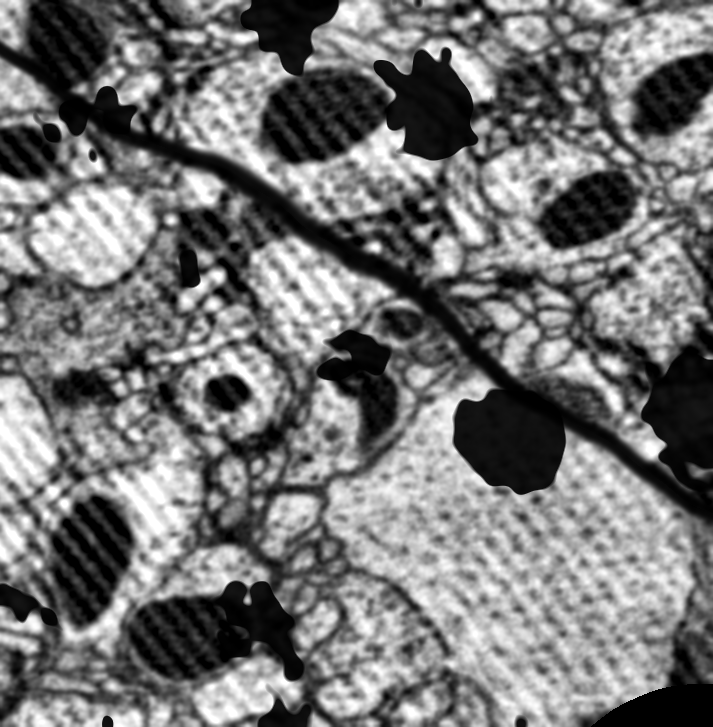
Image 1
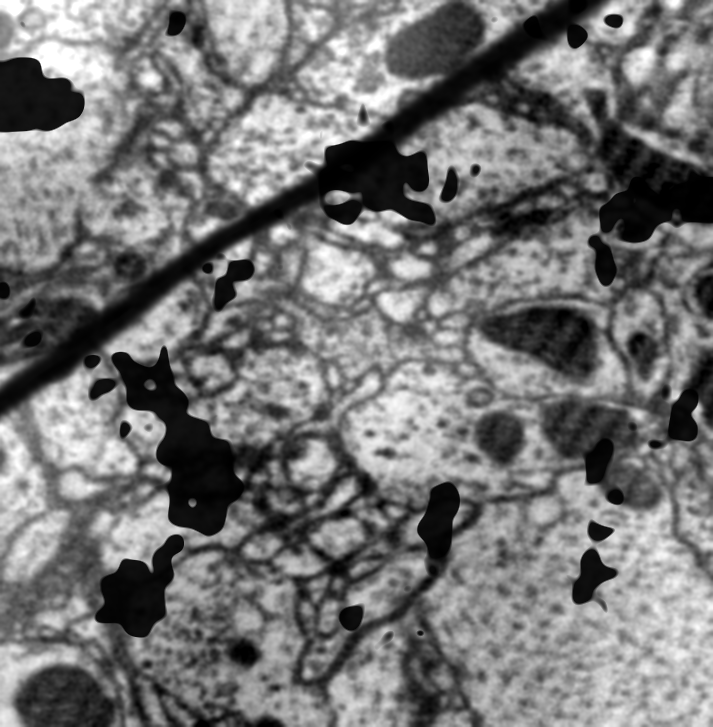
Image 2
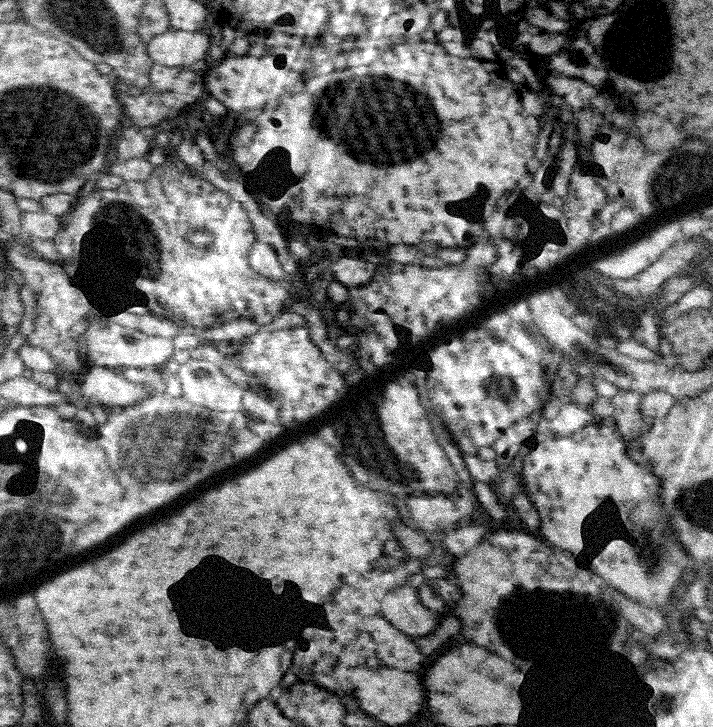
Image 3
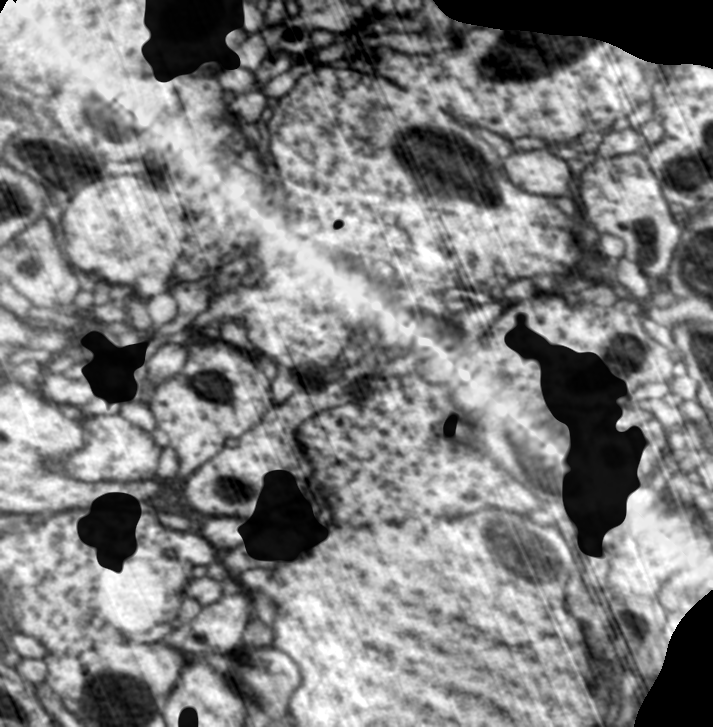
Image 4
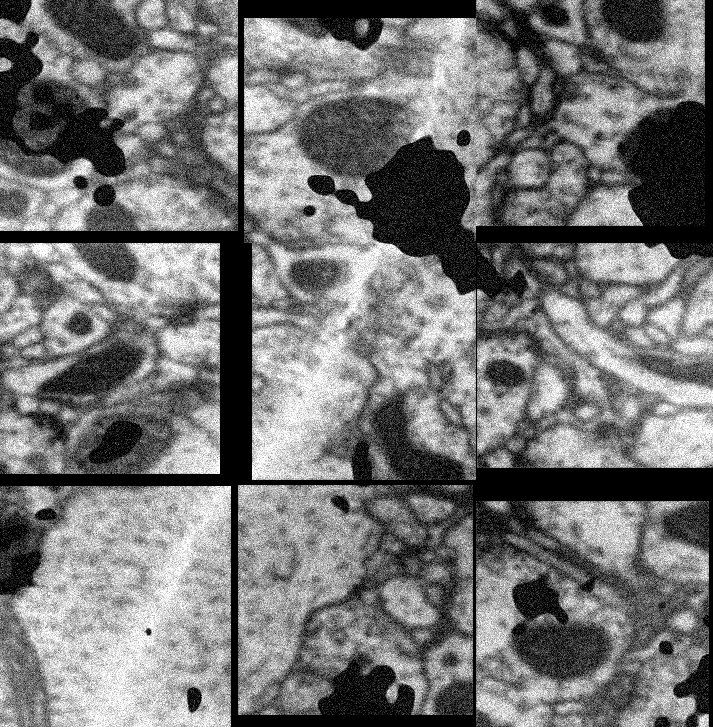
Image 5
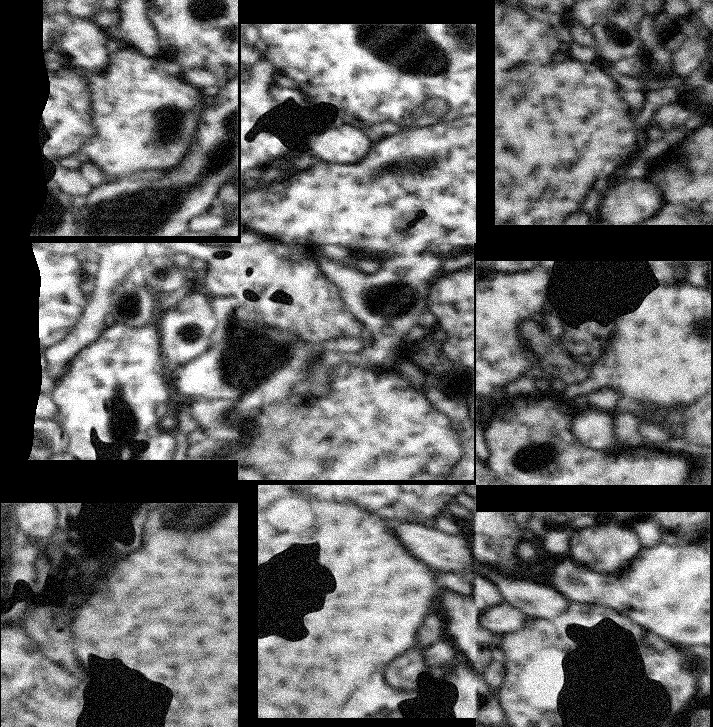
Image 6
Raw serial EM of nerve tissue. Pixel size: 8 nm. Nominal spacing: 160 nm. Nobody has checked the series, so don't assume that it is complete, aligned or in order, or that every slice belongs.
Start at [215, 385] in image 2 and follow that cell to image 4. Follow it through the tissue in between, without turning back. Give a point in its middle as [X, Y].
[166, 361]

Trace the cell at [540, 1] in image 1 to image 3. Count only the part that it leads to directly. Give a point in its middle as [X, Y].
[187, 14]

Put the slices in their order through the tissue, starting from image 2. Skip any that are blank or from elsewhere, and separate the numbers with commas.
2, 6, 4, 5, 3, 1

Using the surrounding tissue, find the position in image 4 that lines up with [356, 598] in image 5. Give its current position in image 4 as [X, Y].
[257, 635]

